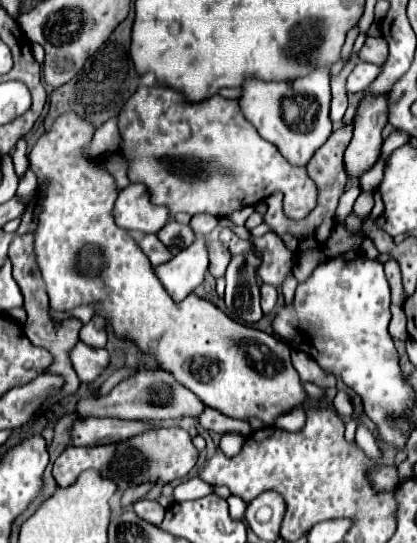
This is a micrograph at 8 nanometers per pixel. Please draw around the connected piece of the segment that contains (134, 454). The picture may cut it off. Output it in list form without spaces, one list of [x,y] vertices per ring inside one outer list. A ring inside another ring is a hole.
[[[159,427],[159,429],[147,429],[139,435],[133,435],[117,443],[107,443],[107,445],[93,445],[93,447],[69,445],[57,457],[53,465],[53,477],[59,487],[71,487],[83,471],[95,469],[105,479],[111,479],[117,485],[117,491],[123,493],[125,489],[137,487],[143,483],[165,485],[165,483],[171,483],[173,479],[187,475],[191,467],[197,463],[197,455],[199,453],[191,443],[189,431],[181,427]]]

